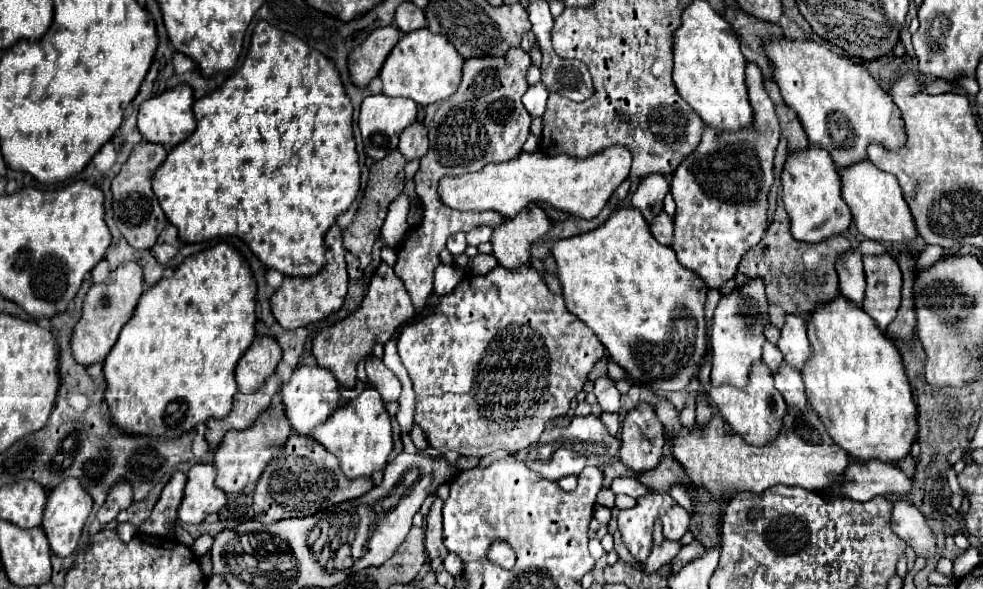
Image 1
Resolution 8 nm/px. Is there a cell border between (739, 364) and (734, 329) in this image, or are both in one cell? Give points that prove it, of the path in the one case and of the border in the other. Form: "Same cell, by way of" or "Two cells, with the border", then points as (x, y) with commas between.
Same cell, by way of (736, 347)

